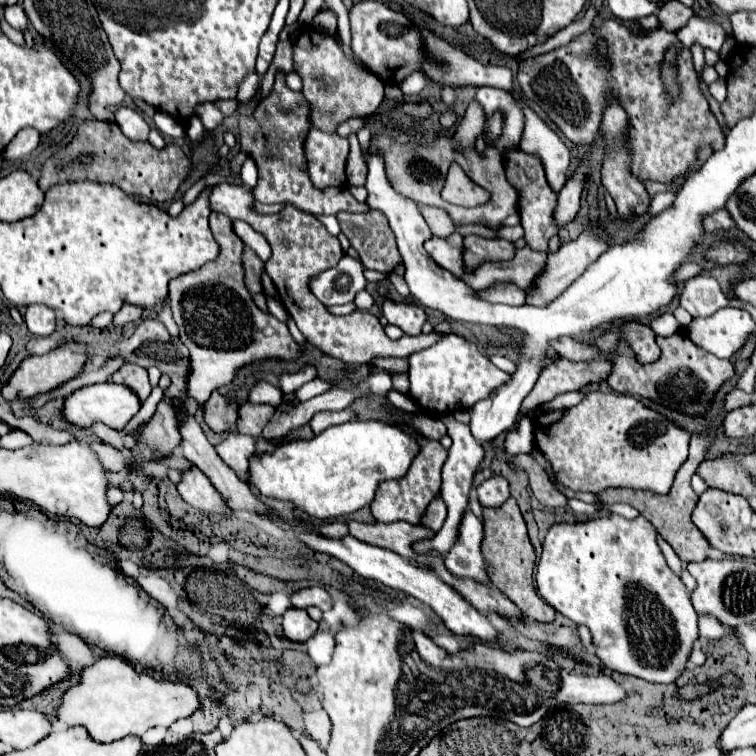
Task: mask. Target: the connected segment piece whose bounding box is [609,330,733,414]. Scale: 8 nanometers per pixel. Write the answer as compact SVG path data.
M677 332L675 336L663 338L657 336L655 338L659 348L661 348L661 356L659 360L651 362L651 364L641 364L635 356L635 352L631 352L631 346L627 340L619 340L617 348L615 348L615 356L611 354L611 372L609 372L609 386L615 392L621 394L629 394L629 396L643 396L643 398L651 398L659 404L665 404L669 408L681 410L681 412L689 412L689 414L703 414L705 406L709 404L713 392L727 380L733 376L733 364L731 360L721 360L705 350L701 350L699 346L695 346L685 332Z

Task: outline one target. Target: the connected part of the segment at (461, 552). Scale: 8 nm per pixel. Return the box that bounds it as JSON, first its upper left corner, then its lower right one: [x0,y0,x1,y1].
[445,510,491,584]

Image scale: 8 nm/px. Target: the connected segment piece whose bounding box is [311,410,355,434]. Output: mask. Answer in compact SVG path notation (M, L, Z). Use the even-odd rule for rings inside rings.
M339 410L339 412L317 412L311 418L311 430L313 434L321 434L325 428L335 426L335 424L345 424L349 420L353 420L353 412L351 410Z

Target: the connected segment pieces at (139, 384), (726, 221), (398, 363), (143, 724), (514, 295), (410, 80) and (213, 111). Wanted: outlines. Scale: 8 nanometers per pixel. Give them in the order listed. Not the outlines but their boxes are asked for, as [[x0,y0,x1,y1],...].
[[111,364,151,404],[705,210,737,232],[383,358,409,372],[55,656,199,744],[479,284,525,306],[399,74,425,96],[197,102,225,130]]

